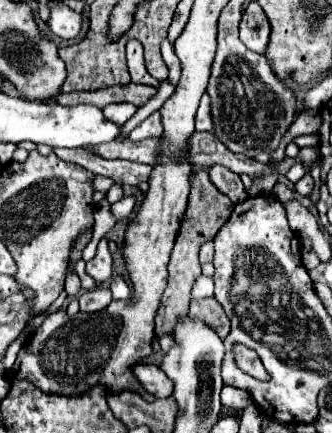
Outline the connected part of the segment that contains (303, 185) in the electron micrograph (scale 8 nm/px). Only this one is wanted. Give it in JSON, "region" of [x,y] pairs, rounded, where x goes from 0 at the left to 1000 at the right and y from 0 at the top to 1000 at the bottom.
{"region":[[[919,402],[919,406],[889,425],[889,443],[919,448],[919,453],[931,453],[931,448],[943,443],[943,434],[949,434],[949,416],[943,416],[937,402]]]}

